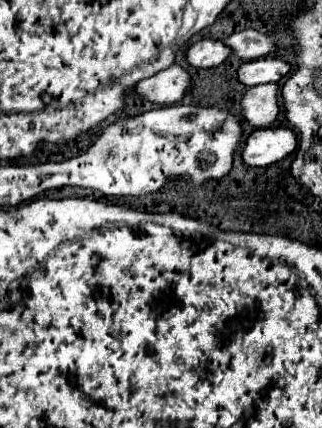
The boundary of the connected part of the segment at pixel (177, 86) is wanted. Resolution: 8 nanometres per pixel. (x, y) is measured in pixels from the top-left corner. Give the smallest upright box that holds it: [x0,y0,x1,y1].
[136,65,190,105]

